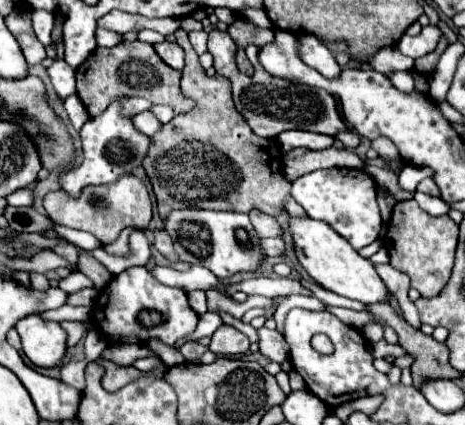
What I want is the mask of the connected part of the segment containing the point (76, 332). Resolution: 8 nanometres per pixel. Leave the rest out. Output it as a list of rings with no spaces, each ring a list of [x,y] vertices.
[[[62,321],[60,325],[62,325],[62,327],[66,329],[66,333],[68,333],[68,345],[70,345],[70,347],[76,345],[76,343],[86,335],[86,331],[88,331],[86,323],[80,323],[80,321]]]

